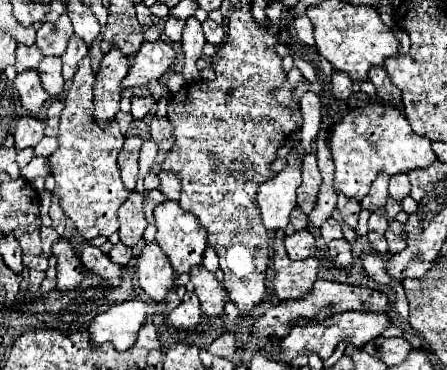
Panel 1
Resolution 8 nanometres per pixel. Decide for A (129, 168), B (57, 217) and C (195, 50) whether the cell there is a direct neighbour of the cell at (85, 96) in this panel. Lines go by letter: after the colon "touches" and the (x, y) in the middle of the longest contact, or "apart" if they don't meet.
A: touches (119, 167)
B: touches (60, 206)
C: apart

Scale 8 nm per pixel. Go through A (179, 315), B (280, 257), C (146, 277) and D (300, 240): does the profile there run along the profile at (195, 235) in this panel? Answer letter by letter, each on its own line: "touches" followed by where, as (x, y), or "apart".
A: apart
B: apart
C: touches (167, 258)
D: apart

